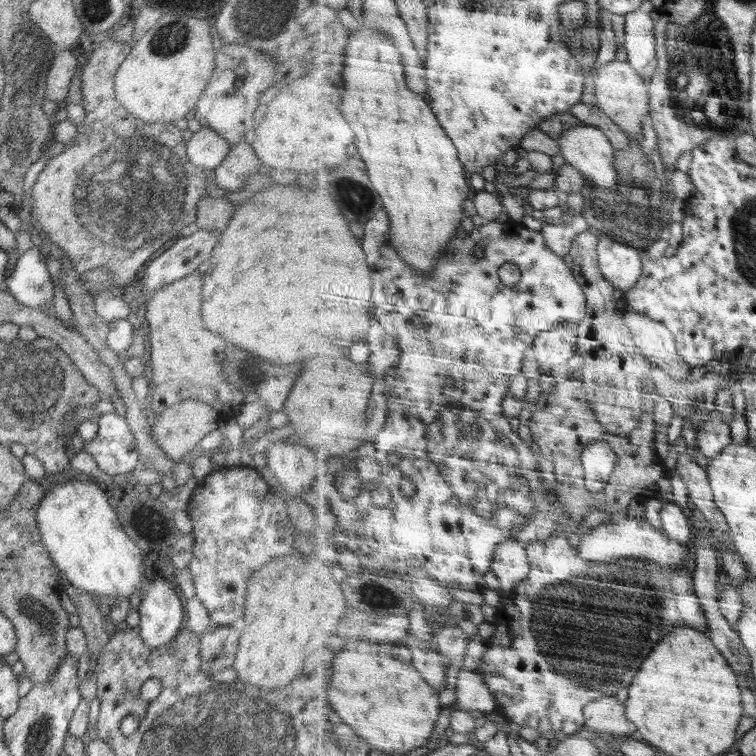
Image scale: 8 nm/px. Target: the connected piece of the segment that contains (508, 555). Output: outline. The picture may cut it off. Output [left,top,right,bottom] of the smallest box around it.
[493,540,532,597]

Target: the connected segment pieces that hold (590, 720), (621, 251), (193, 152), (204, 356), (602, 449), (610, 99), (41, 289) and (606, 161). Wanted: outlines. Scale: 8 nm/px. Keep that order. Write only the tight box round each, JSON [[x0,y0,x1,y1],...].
[[585,697,639,736],[599,235,645,292],[187,128,230,171],[141,270,245,419],[582,442,620,493],[596,59,653,139],[4,229,53,314],[558,125,618,186]]

